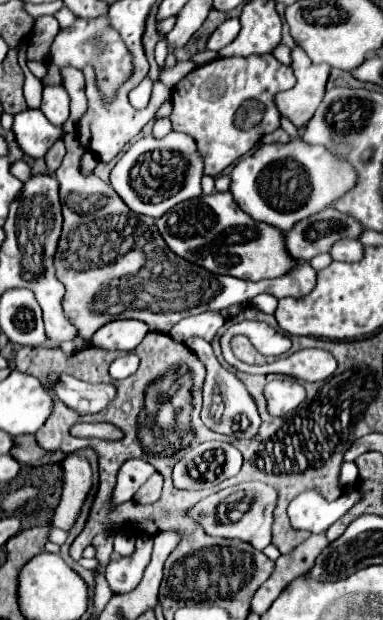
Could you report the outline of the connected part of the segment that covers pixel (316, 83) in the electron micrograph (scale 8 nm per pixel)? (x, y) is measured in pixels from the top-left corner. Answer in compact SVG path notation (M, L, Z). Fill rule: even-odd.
M299 44L291 50L291 60L297 84L289 92L279 92L275 96L275 104L279 112L299 128L311 120L317 106L321 104L331 68L329 64L315 66Z

